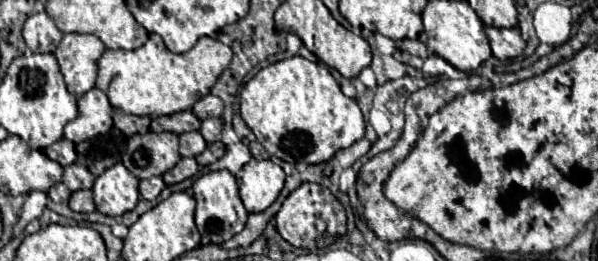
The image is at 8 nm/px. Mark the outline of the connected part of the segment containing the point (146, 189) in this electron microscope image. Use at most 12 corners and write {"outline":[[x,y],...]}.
{"outline":[[162,177],[140,181],[140,195],[154,201],[164,189]]}

